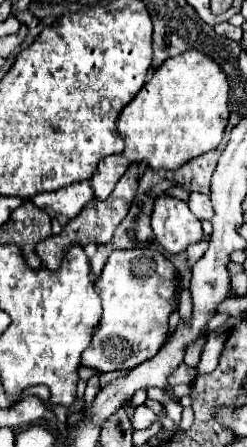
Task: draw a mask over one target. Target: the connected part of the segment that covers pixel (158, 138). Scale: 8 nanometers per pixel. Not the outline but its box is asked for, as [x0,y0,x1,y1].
[90,49,228,199]

